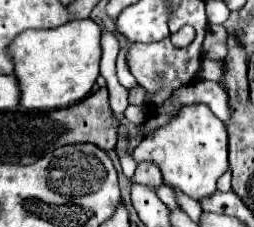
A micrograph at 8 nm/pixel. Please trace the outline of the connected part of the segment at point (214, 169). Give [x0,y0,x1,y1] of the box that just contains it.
[131,104,229,202]

